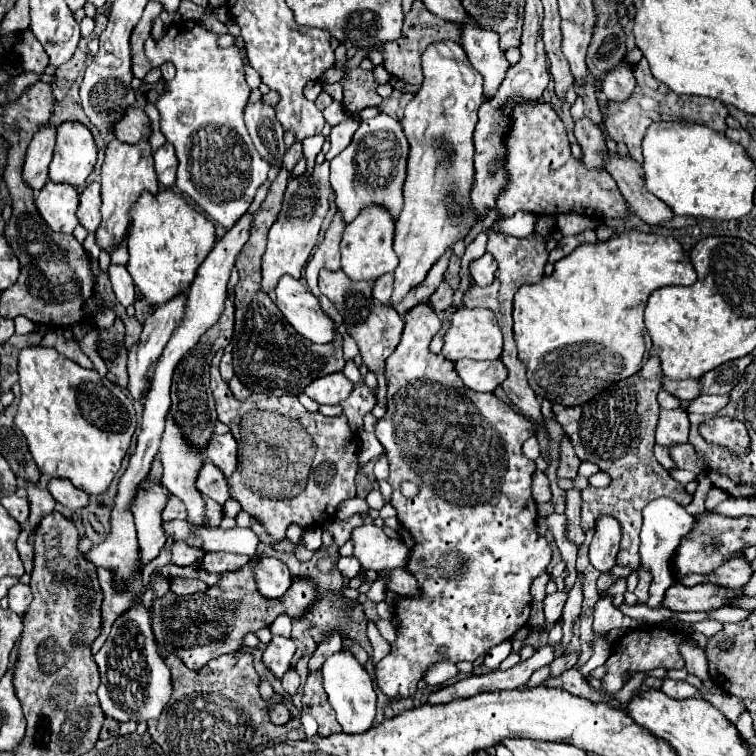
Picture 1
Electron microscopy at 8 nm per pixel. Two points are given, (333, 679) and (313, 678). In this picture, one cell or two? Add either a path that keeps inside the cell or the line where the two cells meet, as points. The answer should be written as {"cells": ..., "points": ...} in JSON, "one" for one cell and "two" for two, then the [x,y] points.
{"cells":"two","points":[[321,671],[323,688],[326,690],[328,701],[335,711],[336,721],[342,726],[343,732]]}

